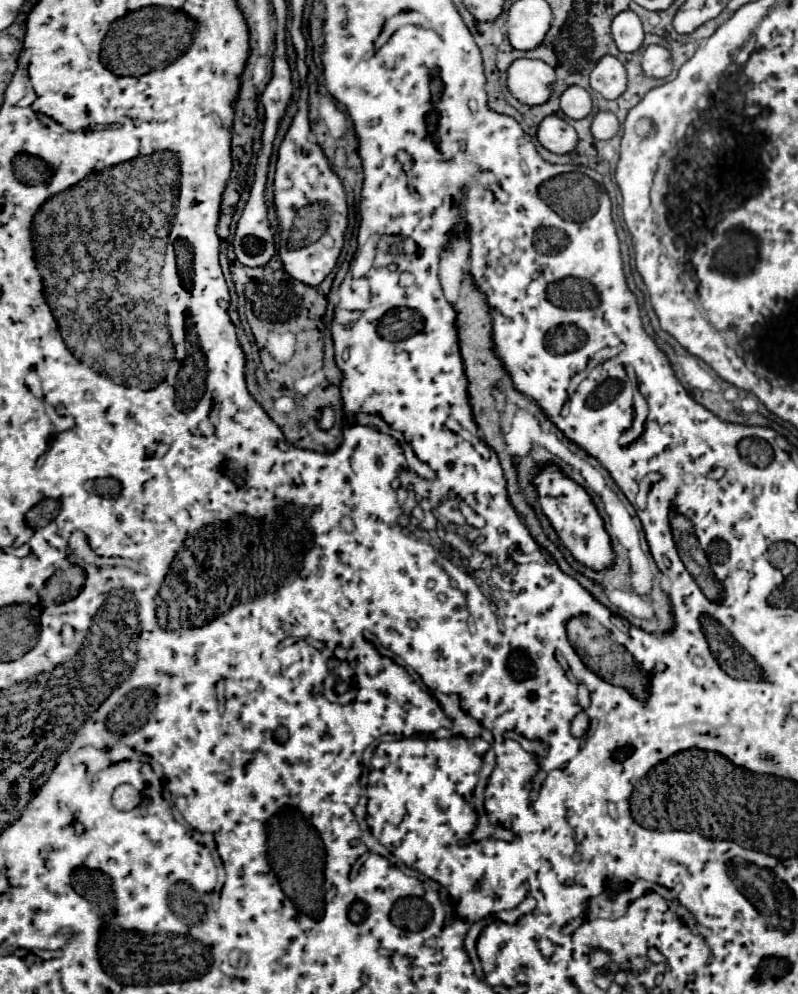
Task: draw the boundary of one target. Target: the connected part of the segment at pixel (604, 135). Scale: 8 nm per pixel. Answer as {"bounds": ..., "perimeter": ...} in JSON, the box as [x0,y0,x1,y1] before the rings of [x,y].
{"bounds":[592,114,620,140],"perimeter":[[[598,114],[592,122],[592,136],[596,140],[610,140],[618,134],[620,122],[614,114]]]}

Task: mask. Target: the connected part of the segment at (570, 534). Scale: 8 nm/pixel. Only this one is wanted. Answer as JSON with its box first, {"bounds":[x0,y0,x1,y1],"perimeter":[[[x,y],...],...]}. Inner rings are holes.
{"bounds":[532,464,614,570],"perimeter":[[[544,464],[534,480],[532,480],[538,502],[546,518],[550,520],[552,528],[556,530],[560,542],[568,548],[568,552],[586,568],[590,570],[606,570],[614,566],[614,550],[610,544],[610,534],[606,532],[604,518],[598,514],[590,494],[574,480],[570,480],[558,466],[554,464]]]}

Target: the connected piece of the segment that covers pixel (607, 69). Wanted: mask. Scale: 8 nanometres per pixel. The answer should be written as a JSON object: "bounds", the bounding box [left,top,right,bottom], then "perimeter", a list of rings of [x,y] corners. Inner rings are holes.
{"bounds":[590,56,628,100],"perimeter":[[[604,56],[590,74],[590,86],[608,100],[620,98],[628,88],[624,64],[614,56]]]}

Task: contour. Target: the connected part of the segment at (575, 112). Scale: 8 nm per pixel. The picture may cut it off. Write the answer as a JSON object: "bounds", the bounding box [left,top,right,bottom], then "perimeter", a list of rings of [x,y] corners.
{"bounds":[560,86,592,120],"perimeter":[[[570,86],[562,96],[560,96],[560,108],[568,118],[580,120],[586,118],[592,112],[592,98],[590,92],[580,88],[580,86]]]}

